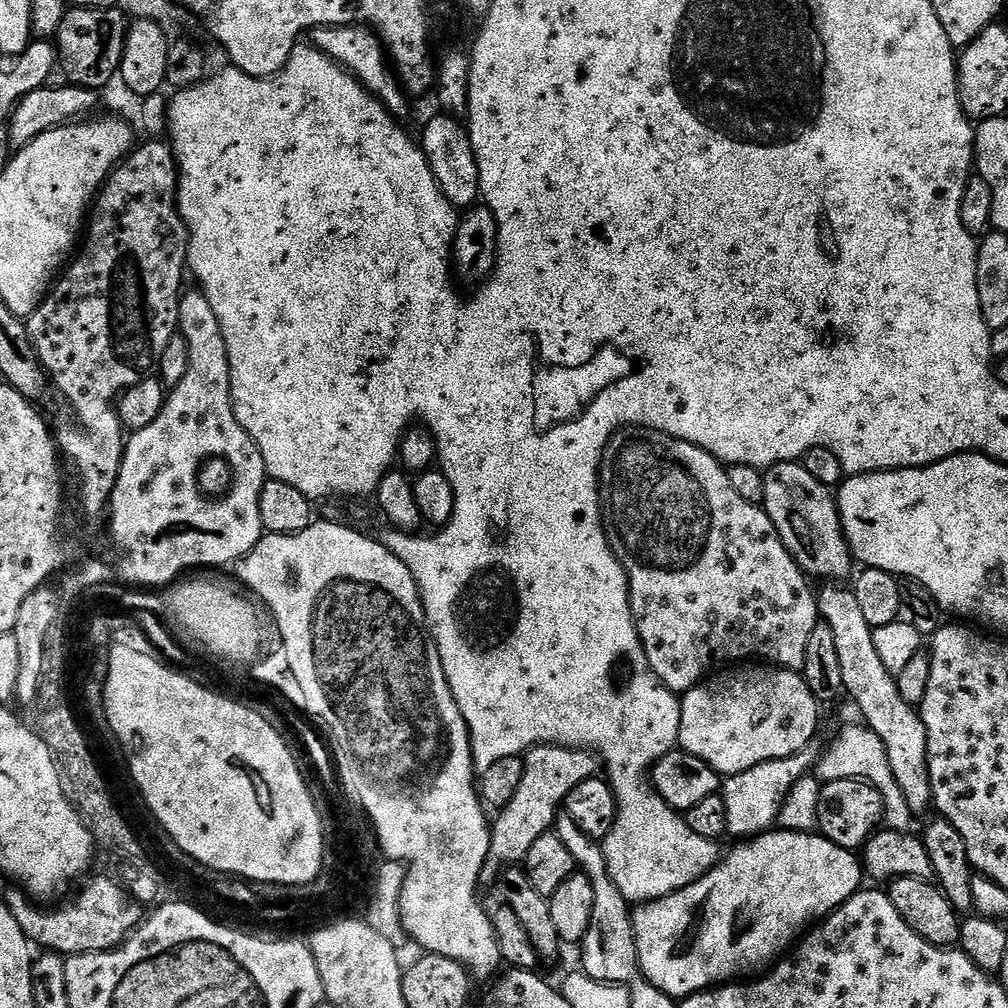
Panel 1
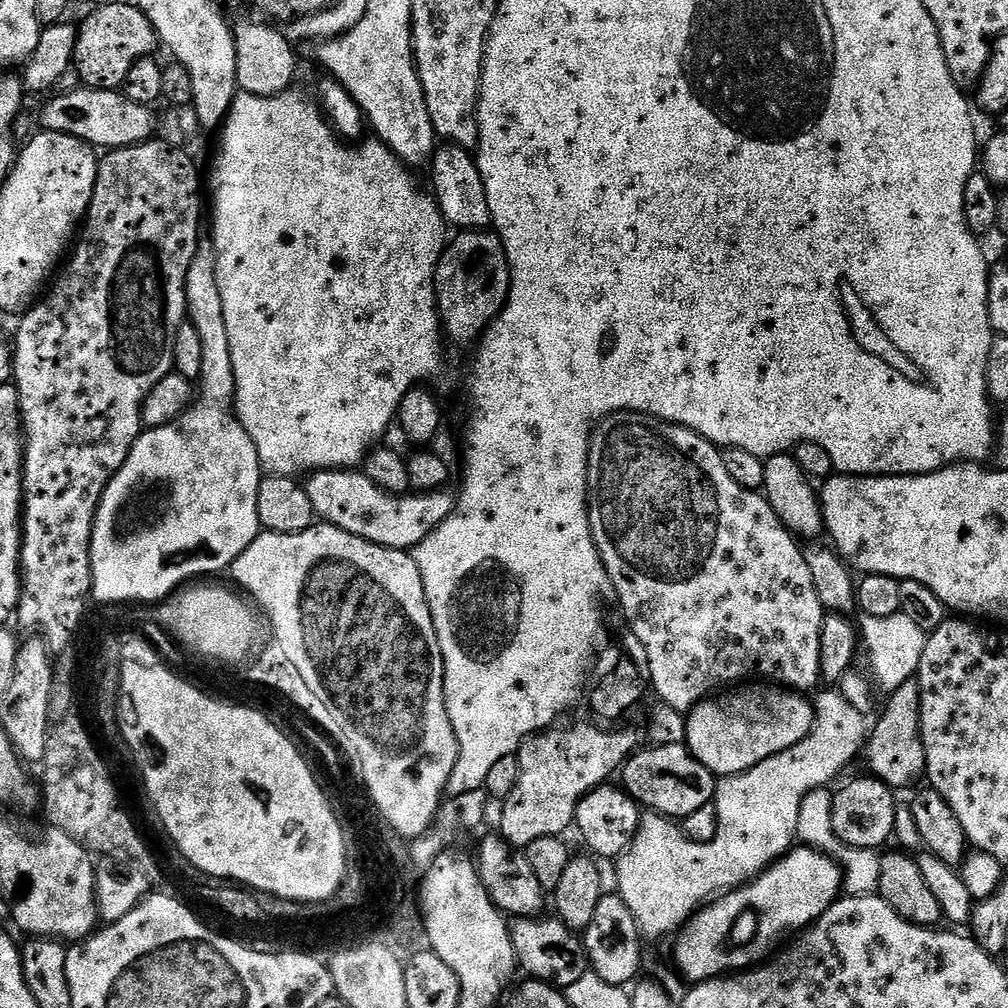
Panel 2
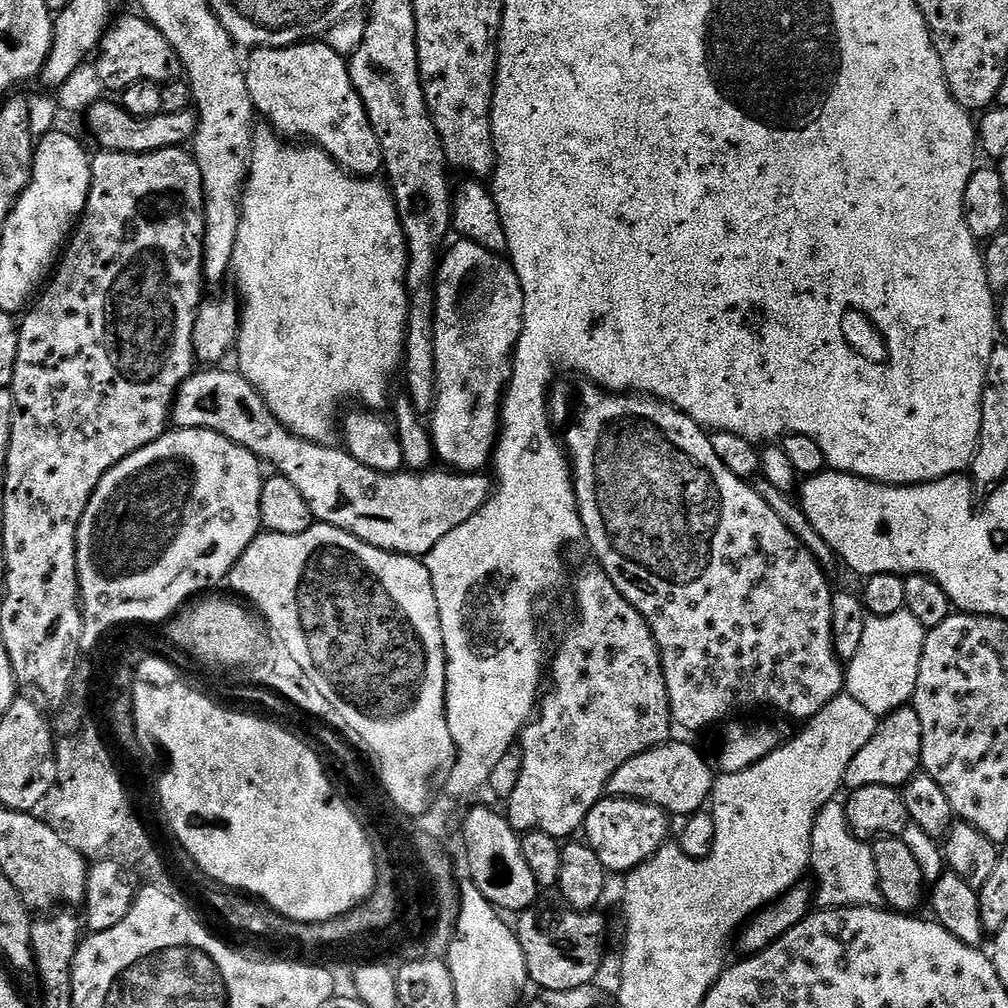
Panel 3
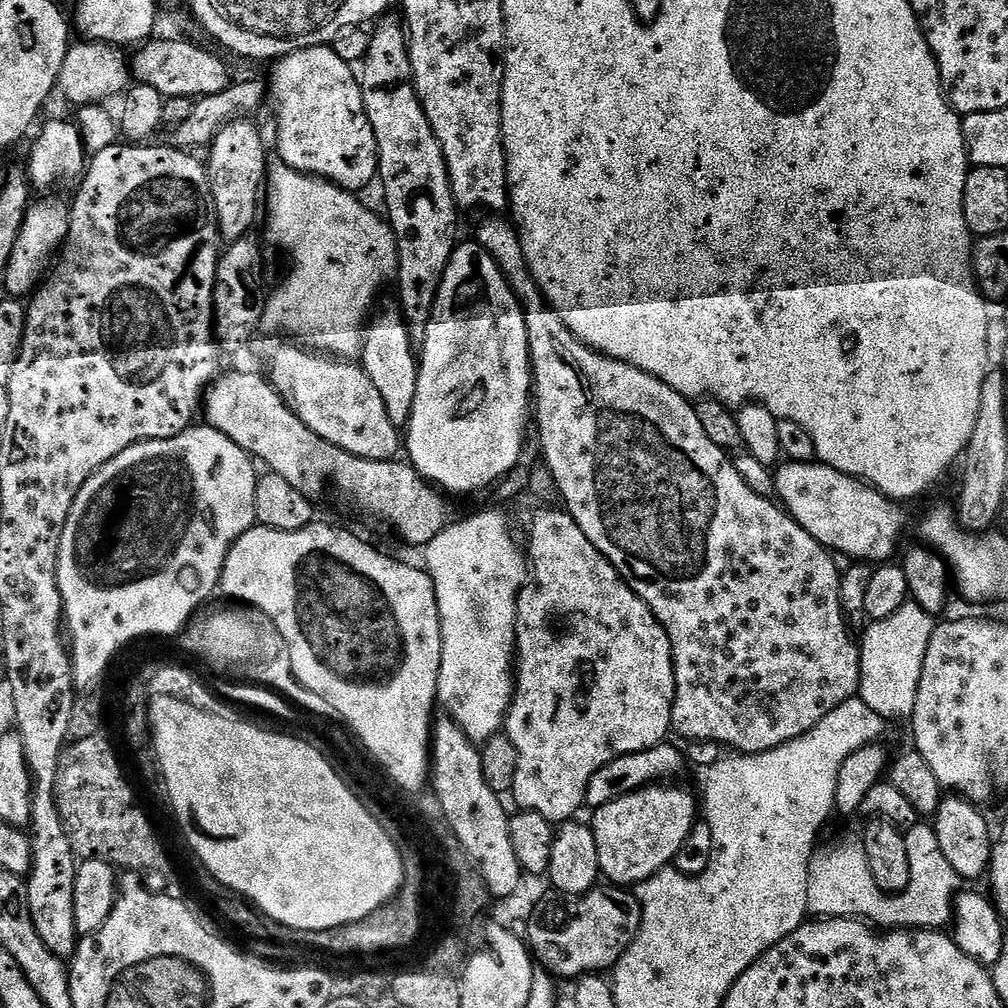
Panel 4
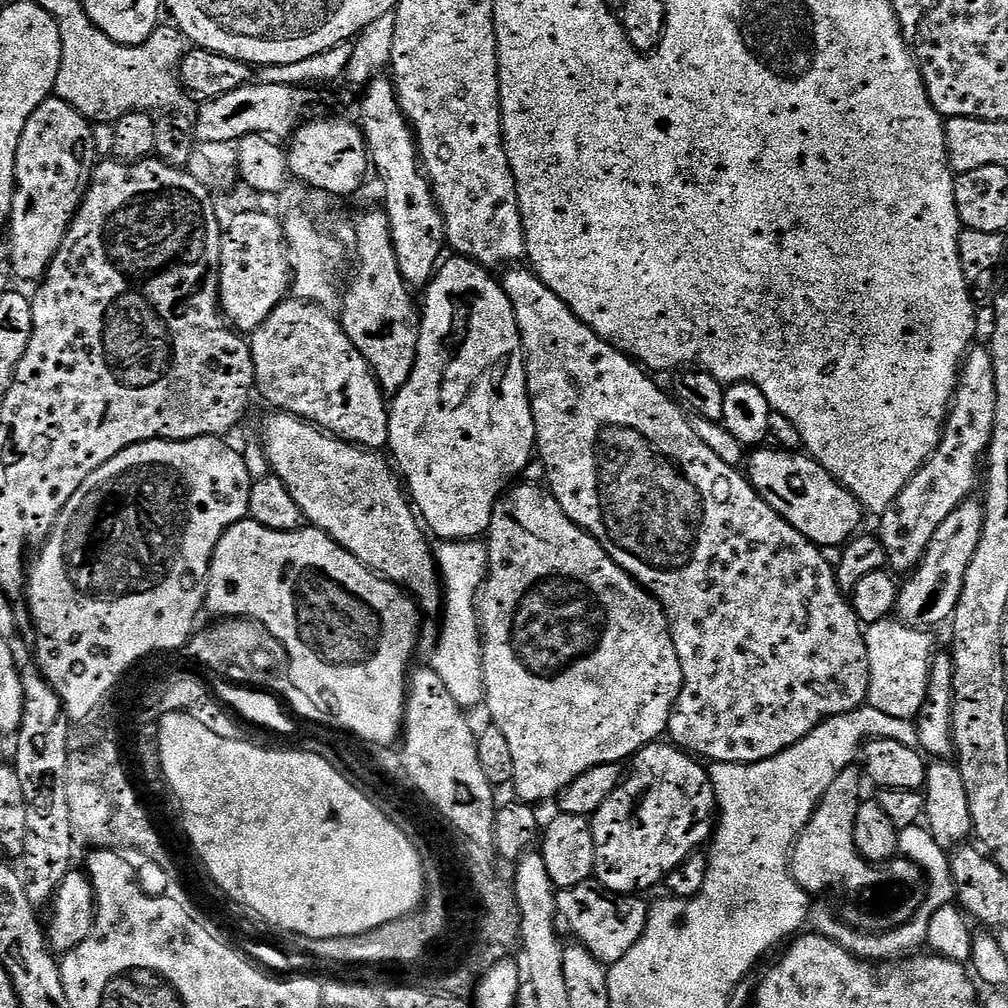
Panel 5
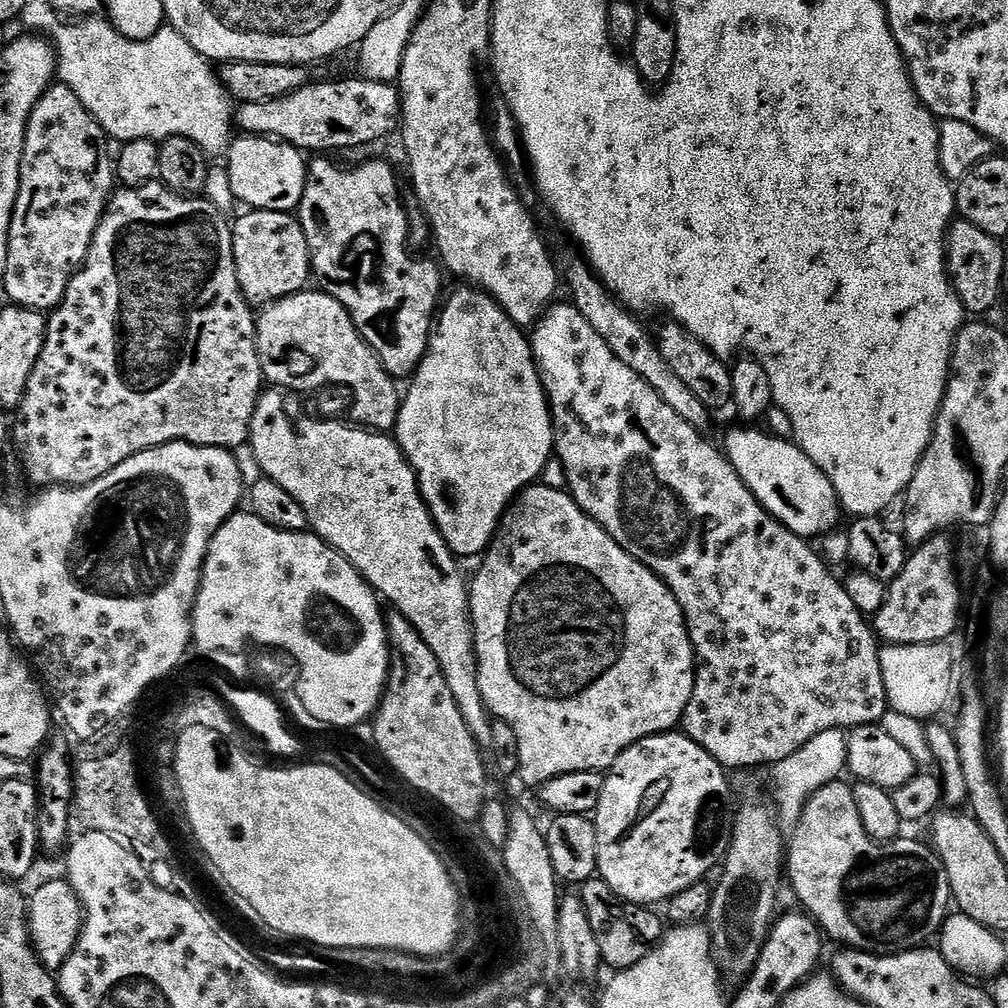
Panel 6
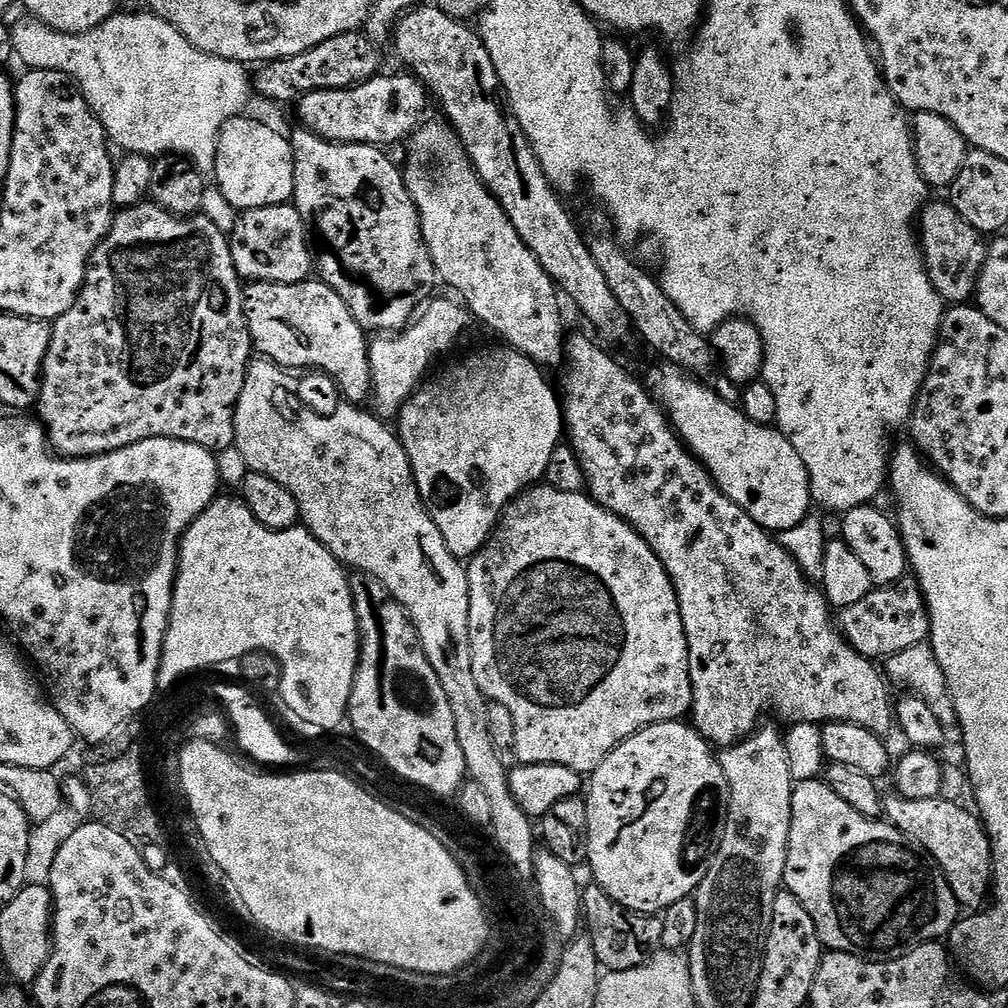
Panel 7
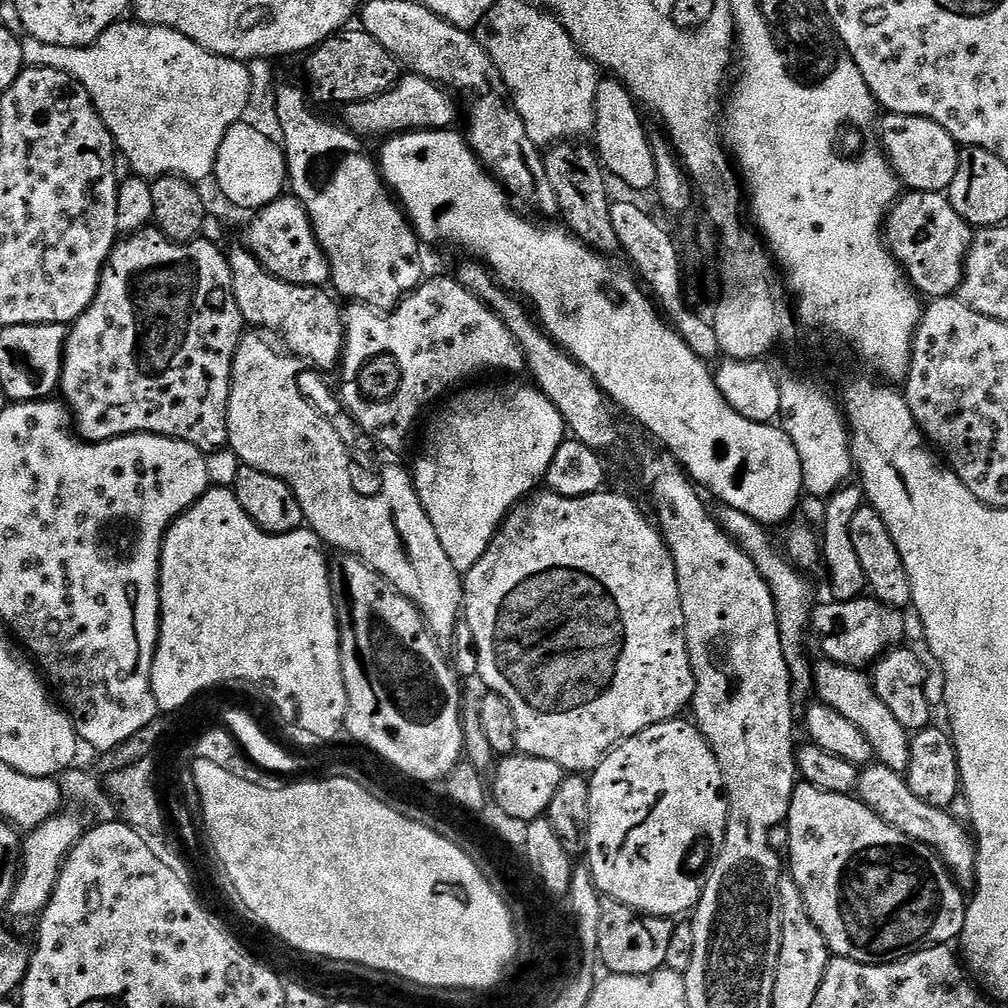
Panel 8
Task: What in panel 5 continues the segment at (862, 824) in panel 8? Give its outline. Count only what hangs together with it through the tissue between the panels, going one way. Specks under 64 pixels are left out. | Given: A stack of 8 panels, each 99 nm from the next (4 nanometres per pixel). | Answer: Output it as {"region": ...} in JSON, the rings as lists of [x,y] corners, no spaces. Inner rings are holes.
{"region":[[[850,766],[846,770],[842,770],[842,774],[838,774],[838,778],[830,786],[830,790],[826,790],[819,807],[816,808],[815,815],[812,816],[811,823],[807,825],[792,851],[792,877],[796,879],[798,886],[802,886],[809,894],[828,892],[831,888],[841,888],[844,892],[856,892],[857,898],[864,903],[864,912],[854,913],[851,923],[866,933],[888,932],[904,924],[909,924],[915,918],[916,913],[925,907],[928,886],[921,868],[912,864],[908,859],[897,858],[883,866],[877,866],[868,863],[860,856],[860,851],[857,850],[854,840],[854,826],[862,803],[860,776],[862,780],[861,769]]]}

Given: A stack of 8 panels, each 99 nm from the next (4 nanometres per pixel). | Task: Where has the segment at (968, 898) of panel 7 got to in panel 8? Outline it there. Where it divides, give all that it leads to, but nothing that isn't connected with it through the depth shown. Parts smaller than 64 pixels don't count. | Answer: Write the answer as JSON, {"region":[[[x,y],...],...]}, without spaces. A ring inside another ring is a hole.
{"region":[[[873,762],[860,773],[858,799],[882,822],[897,828],[912,840],[925,844],[944,862],[944,867],[952,873],[952,879],[961,889],[968,890],[976,883],[976,842],[966,824],[956,821],[949,809],[935,808],[910,790],[907,779],[901,773],[890,770],[888,765]]]}

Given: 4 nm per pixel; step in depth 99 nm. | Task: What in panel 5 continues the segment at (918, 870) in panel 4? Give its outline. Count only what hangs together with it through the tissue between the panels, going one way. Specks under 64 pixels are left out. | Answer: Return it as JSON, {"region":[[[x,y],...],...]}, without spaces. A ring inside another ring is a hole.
{"region":[[[923,825],[906,827],[901,829],[899,838],[899,853],[918,865],[925,875],[925,881],[928,886],[928,897],[925,900],[925,909],[916,913],[915,918],[909,924],[895,928],[893,931],[881,933],[866,933],[861,929],[850,927],[849,925],[836,924],[836,912],[832,908],[827,908],[824,904],[813,903],[810,908],[810,926],[819,936],[830,938],[836,944],[842,946],[848,953],[869,962],[888,962],[908,956],[913,951],[921,949],[928,941],[929,922],[932,914],[937,911],[943,911],[957,899],[956,883],[953,881],[951,857],[947,849],[938,845],[933,838],[931,831]],[[932,913],[932,914],[931,914]],[[813,927],[813,928],[812,928]],[[920,947],[921,948],[918,948]],[[916,948],[916,949],[914,949]]]}

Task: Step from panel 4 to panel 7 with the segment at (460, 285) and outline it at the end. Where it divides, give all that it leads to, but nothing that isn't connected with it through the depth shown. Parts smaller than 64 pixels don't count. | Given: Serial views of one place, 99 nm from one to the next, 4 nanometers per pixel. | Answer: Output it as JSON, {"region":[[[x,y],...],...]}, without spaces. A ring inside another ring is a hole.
{"region":[[[499,347],[492,348],[489,352],[482,353],[481,356],[468,356],[461,364],[454,365],[449,372],[442,373],[433,384],[431,382],[425,383],[417,389],[415,395],[404,404],[398,413],[398,421],[400,420],[398,435],[401,442],[404,443],[406,454],[410,458],[410,466],[420,496],[424,500],[424,505],[428,507],[428,513],[434,522],[434,526],[438,526],[446,546],[458,558],[471,558],[488,543],[489,536],[496,531],[500,523],[500,517],[503,516],[504,509],[521,492],[533,487],[545,475],[547,466],[550,465],[551,455],[562,444],[562,437],[566,432],[561,397],[558,395],[557,389],[555,392],[548,385],[548,380],[544,377],[547,375],[542,371],[540,365],[534,363],[530,358],[526,358],[521,352],[515,352],[510,347]]]}

